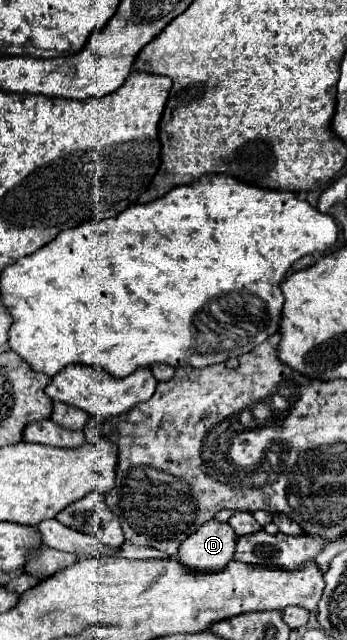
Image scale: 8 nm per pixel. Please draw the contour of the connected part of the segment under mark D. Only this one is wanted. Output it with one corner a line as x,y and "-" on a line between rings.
210,519
180,545
178,561
184,565
188,563
192,571
212,573
224,569
226,563
234,559
236,541
238,535
230,523

